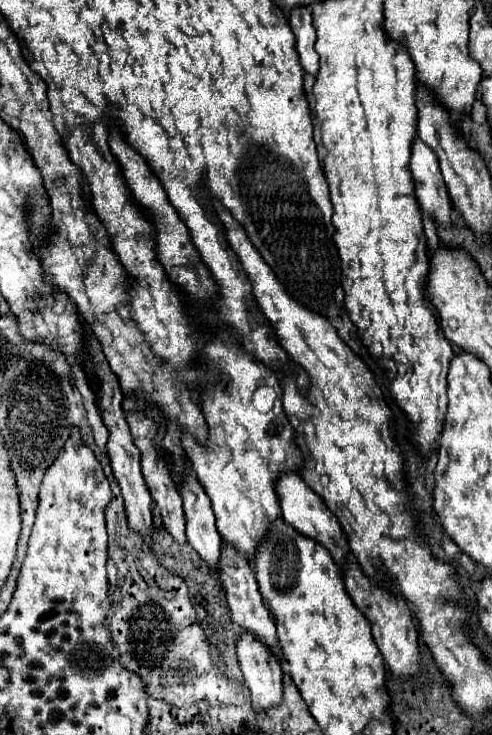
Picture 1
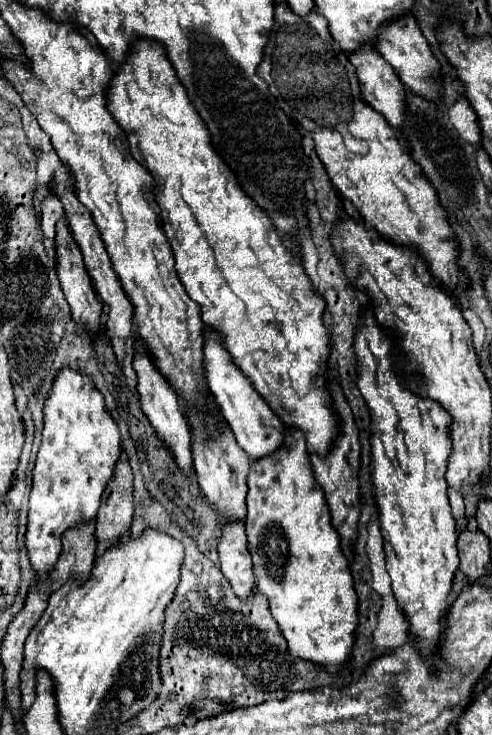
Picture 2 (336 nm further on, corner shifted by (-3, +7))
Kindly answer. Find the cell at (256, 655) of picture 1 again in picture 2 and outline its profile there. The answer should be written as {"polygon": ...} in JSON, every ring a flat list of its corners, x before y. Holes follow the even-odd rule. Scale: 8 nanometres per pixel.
{"polygon":[[231,520,225,522,219,536,219,564,227,580,231,582,239,598,247,598,253,592,253,570,251,556,247,550,247,538,243,522]]}

